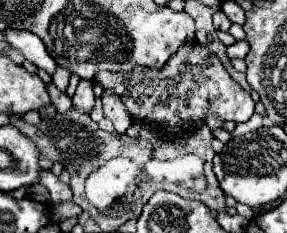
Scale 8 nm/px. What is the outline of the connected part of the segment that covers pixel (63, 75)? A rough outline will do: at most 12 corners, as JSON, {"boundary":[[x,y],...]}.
{"boundary":[[59,67],[53,75],[55,87],[65,93],[71,71]]}

